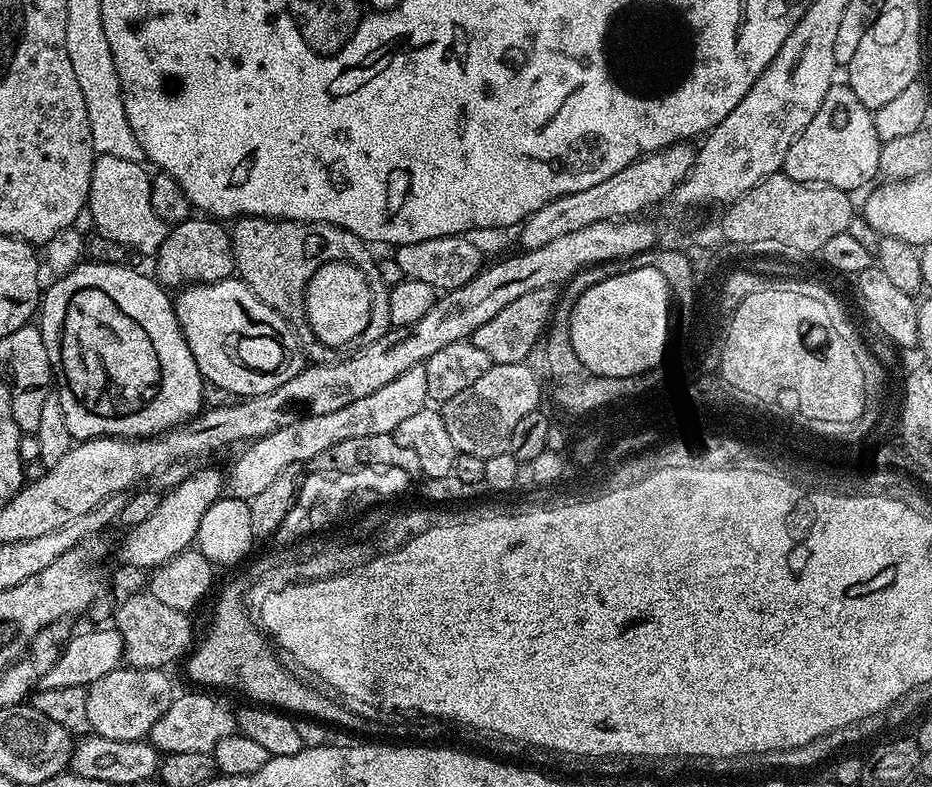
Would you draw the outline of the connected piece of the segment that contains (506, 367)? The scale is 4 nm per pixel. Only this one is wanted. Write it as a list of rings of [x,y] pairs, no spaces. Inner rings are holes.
[[[527,362],[523,364],[492,364],[486,374],[442,404],[442,415],[450,442],[454,442],[457,453],[474,454],[488,460],[494,455],[509,451],[518,422],[526,414],[537,411],[536,380]]]

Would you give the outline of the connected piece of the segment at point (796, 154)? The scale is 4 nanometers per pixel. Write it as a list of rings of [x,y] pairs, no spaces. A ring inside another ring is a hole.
[[[833,83],[832,89],[822,98],[822,106],[810,126],[790,146],[782,169],[794,182],[810,182],[834,186],[849,194],[855,188],[864,188],[872,179],[880,176],[880,139],[874,130],[873,109],[858,102],[858,94],[847,83]]]

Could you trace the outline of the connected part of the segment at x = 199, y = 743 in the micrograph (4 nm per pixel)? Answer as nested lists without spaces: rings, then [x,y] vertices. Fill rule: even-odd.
[[[192,690],[196,692],[184,692],[173,695],[170,706],[158,722],[147,734],[148,743],[156,747],[161,754],[173,752],[174,754],[206,754],[212,753],[222,742],[222,738],[233,735],[237,731],[236,714],[230,707],[227,708],[220,700],[207,696],[207,691]]]

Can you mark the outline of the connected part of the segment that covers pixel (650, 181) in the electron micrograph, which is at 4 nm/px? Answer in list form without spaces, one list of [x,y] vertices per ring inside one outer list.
[[[688,142],[671,144],[660,152],[651,152],[635,160],[626,170],[618,170],[614,178],[606,178],[606,182],[598,182],[598,186],[590,186],[590,190],[578,190],[578,194],[566,194],[546,206],[542,206],[535,214],[519,225],[520,240],[525,249],[546,246],[546,242],[554,242],[554,238],[562,238],[562,234],[570,234],[574,230],[582,230],[582,226],[594,226],[594,222],[603,220],[622,220],[624,214],[638,214],[639,209],[659,205],[659,200],[667,201],[672,191],[690,174],[696,164],[695,147]]]

